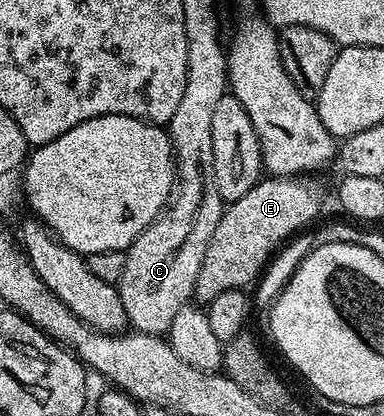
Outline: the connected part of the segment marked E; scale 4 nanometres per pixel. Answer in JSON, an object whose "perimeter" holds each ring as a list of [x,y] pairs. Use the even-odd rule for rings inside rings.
{"perimeter":[[[263,178],[253,186],[253,190],[249,190],[249,194],[230,201],[224,207],[221,222],[217,222],[213,238],[209,238],[203,265],[197,274],[196,301],[210,302],[222,292],[234,288],[243,290],[248,287],[246,284],[254,285],[268,267],[276,249],[292,234],[310,225],[307,223],[319,212],[319,192],[299,183],[303,182],[295,178]]]}

